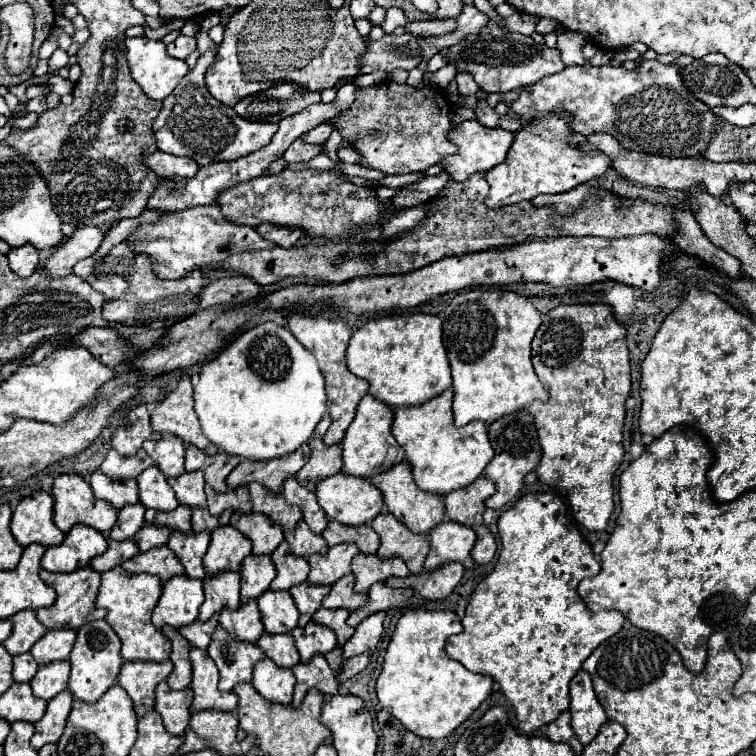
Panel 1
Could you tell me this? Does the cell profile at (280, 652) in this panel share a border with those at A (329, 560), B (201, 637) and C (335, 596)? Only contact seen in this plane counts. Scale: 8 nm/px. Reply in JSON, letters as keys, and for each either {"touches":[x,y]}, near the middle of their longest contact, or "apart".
{"A":"apart","B":"apart","C":"apart"}

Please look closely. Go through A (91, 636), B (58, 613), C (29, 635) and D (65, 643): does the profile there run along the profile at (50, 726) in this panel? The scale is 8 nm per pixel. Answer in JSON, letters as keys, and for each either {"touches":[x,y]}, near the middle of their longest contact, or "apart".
{"A":{"touches":[70,692]},"B":"apart","C":"apart","D":"apart"}

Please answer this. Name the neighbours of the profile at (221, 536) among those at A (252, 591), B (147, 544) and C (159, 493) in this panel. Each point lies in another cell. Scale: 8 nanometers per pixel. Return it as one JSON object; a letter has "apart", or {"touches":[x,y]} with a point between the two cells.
{"A":{"touches":[243,561]},"B":"apart","C":"apart"}

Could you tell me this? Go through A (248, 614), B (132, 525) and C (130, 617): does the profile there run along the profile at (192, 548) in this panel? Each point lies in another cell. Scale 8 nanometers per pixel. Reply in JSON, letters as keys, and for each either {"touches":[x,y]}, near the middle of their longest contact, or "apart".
{"A":"apart","B":"apart","C":"apart"}

